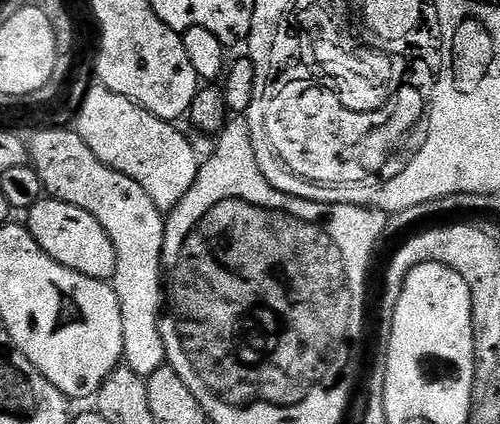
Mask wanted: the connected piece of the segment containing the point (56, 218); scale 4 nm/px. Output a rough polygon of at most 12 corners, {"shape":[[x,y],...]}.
{"shape":[[62,198],[29,207],[57,262],[103,280],[118,250],[101,218]]}

